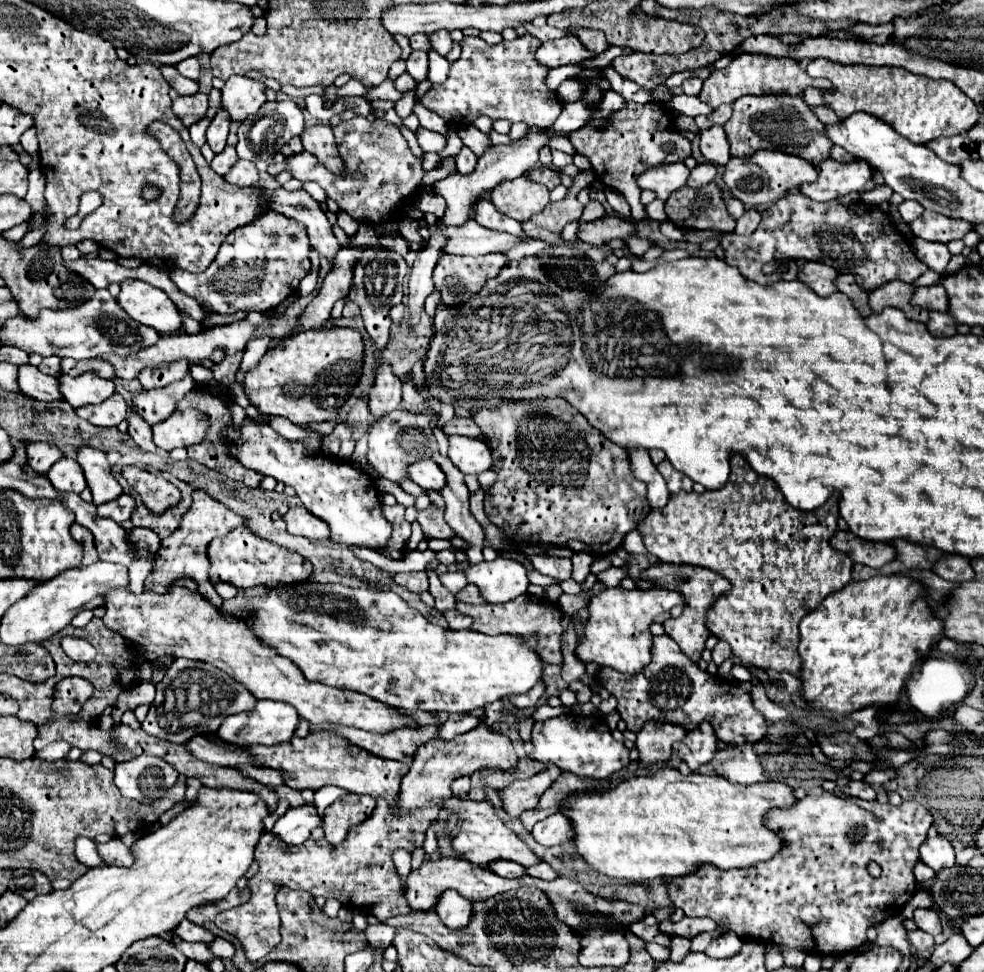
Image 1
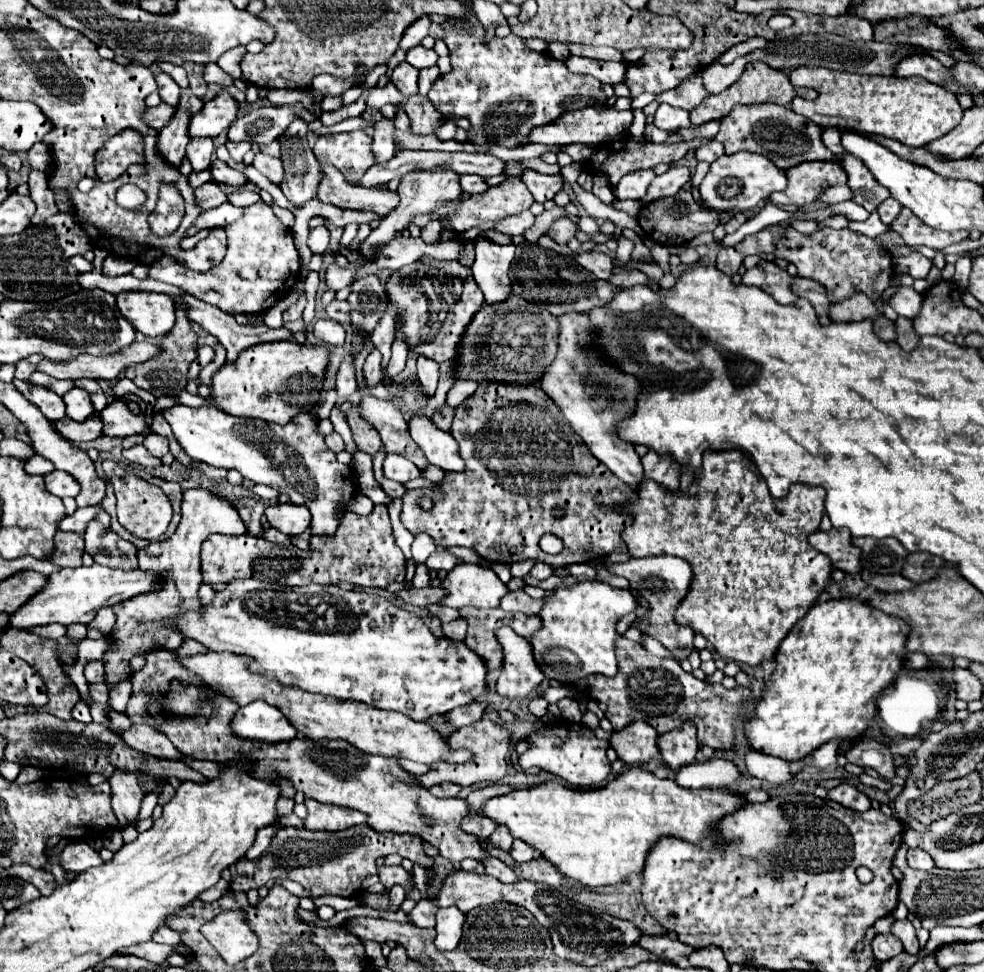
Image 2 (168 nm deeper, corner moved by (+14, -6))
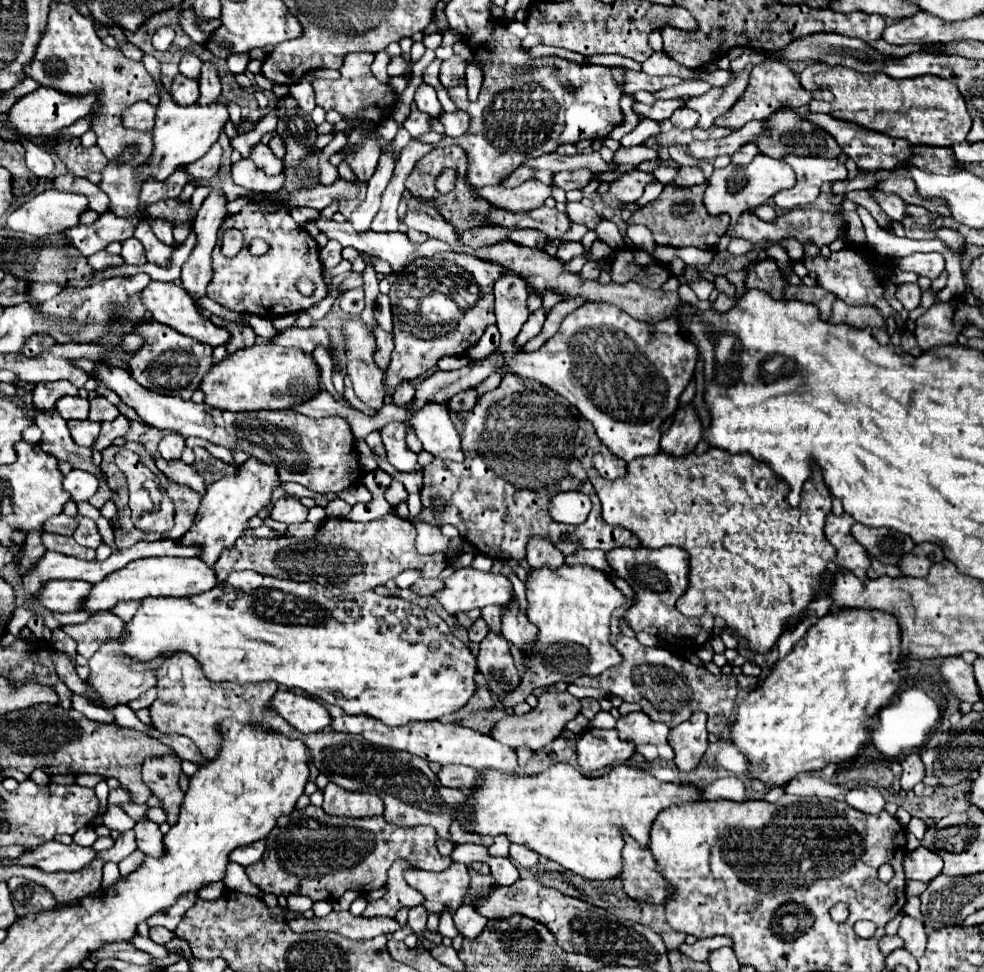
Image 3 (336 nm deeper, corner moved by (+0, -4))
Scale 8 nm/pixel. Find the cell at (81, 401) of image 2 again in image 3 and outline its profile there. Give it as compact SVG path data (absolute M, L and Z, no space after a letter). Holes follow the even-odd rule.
M94 397L90 401L90 421L98 421L98 423L114 421L118 415L120 415L118 409L106 397Z

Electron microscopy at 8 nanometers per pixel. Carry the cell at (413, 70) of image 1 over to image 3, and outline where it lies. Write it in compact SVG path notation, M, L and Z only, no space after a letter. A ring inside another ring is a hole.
M422 83L418 87L414 101L416 101L420 111L424 111L424 113L428 113L432 117L438 117L442 113L442 105L440 105L440 101L436 97L436 91L430 85L426 85L426 83Z

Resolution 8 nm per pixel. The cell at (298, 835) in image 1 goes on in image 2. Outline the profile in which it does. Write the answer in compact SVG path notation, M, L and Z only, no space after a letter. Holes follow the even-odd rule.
M278 821L272 823L270 827L262 827L262 829L256 833L256 841L254 841L252 849L248 849L248 855L244 855L244 857L248 857L248 859L256 859L256 857L260 857L260 855L268 849L268 845L272 843L272 839L274 839L274 835L278 833L280 827L282 827L282 825L280 825Z

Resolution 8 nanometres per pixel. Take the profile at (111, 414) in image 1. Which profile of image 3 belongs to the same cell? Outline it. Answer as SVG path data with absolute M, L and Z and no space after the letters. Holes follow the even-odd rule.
M86 419L86 421L68 421L68 429L70 435L74 439L76 445L84 445L84 447L92 447L94 437L98 437L100 433L100 425Z

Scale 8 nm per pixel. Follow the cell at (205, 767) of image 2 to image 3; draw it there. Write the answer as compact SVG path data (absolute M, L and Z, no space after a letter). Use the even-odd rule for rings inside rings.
M152 727L152 731L150 731L148 735L154 737L154 739L158 739L160 743L168 745L180 759L188 759L188 761L198 763L198 765L200 765L200 763L206 763L206 759L200 757L196 745L192 745L192 741L190 741L188 737L182 737L182 735L164 735L164 733L160 733L160 731L154 729L154 727Z

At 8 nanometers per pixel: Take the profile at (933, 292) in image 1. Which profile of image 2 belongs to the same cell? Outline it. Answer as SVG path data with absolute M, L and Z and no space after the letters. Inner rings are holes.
M900 287L892 297L890 297L890 307L902 315L902 317L910 317L914 319L920 309L922 309L924 297L920 293L916 293L912 287Z

